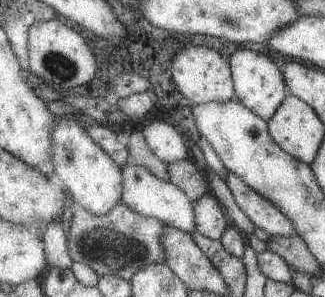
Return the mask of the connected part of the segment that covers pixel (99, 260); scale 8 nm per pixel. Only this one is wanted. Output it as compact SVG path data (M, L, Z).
M123 202L102 216L77 206L68 232L70 254L73 261L86 263L99 277L112 275L130 280L151 263L167 261L164 243L161 243L165 226L160 219L141 215Z

